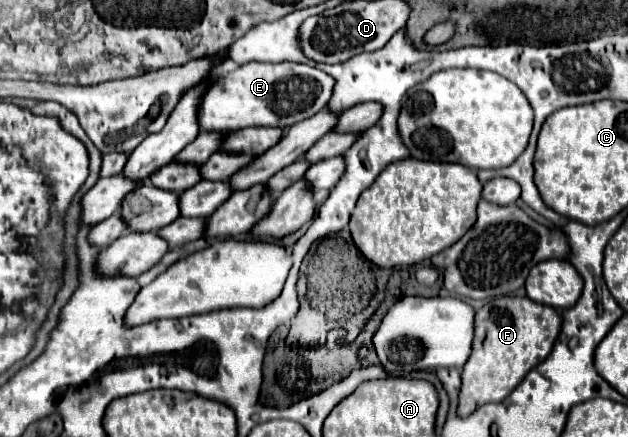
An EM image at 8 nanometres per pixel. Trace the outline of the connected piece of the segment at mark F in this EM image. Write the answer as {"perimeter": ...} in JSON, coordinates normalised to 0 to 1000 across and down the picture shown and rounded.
{"perimeter":[[[793,677],[774,686],[755,723],[755,783],[752,810],[736,842],[729,952],[748,952],[761,929],[777,920],[799,920],[876,810],[892,746],[895,728],[879,700],[857,696],[844,682]]]}

